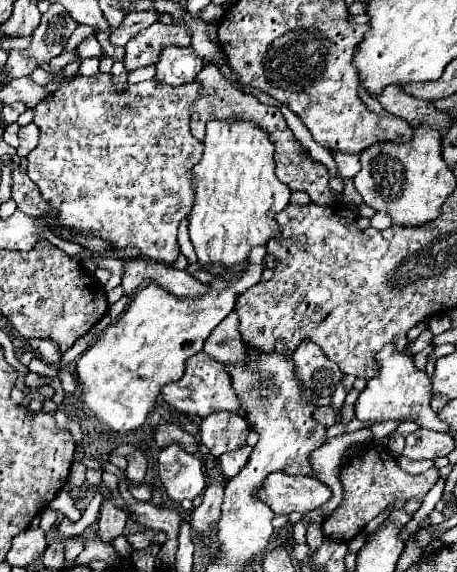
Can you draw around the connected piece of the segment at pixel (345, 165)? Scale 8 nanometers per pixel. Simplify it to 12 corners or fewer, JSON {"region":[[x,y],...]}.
{"region":[[332,150],[338,174],[354,178],[360,170],[358,154]]}

